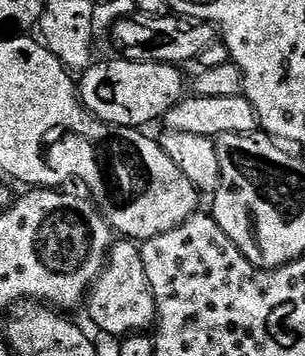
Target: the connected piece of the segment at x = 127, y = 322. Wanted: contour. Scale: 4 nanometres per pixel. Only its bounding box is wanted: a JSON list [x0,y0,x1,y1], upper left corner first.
[87,240,157,336]

